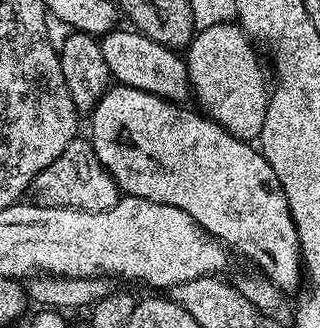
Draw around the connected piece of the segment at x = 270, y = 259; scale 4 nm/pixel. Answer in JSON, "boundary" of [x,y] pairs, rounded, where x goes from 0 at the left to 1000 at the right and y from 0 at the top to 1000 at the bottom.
{"boundary":[[[391,256],[341,265],[281,348],[281,436],[306,494],[356,543],[378,588],[519,628],[556,628],[556,640],[594,652],[650,716],[672,720],[728,771],[778,780],[813,814],[803,820],[878,890],[922,893],[944,866],[931,701],[906,665],[894,591],[856,518],[844,518],[844,494],[831,494],[809,448],[731,421],[694,381],[672,378],[622,338],[597,341],[575,326],[588,323],[456,274],[419,274]]]}

